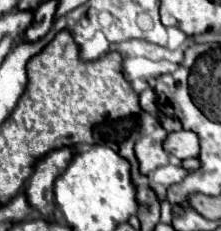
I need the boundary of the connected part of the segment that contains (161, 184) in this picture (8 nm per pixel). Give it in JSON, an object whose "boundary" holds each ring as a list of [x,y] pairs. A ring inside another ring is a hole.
{"boundary":[[[165,165],[165,167],[159,167],[155,173],[149,175],[149,185],[151,185],[151,189],[155,189],[159,199],[165,199],[169,185],[179,183],[187,173],[189,171],[185,171],[179,165]]]}

